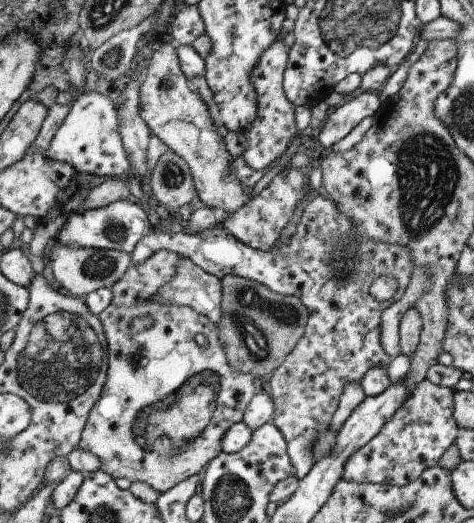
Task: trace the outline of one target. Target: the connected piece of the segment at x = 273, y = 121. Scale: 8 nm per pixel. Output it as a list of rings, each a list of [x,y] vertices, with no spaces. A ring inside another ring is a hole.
[[[279,39],[269,50],[265,51],[259,64],[251,72],[251,82],[259,96],[257,120],[245,133],[249,146],[247,146],[247,152],[243,154],[243,159],[251,170],[269,168],[275,160],[279,160],[285,154],[290,142],[299,133],[296,119],[298,106],[291,102],[284,87],[284,74],[287,70],[289,54],[290,48]]]

